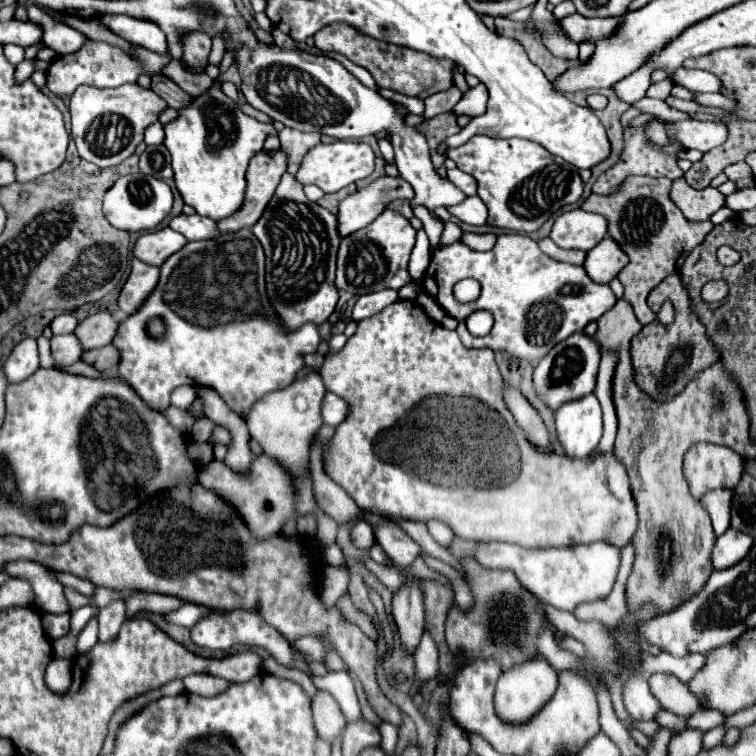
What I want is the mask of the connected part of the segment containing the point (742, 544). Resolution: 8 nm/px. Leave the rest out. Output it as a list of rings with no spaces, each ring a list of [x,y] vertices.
[[[732,528],[726,530],[726,534],[722,534],[712,550],[712,568],[714,570],[726,570],[732,568],[734,564],[738,564],[752,548],[754,538],[744,534],[744,532],[736,532]]]

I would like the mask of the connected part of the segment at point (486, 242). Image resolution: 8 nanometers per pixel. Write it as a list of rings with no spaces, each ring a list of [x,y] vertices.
[[[462,234],[462,242],[470,248],[470,250],[478,250],[478,252],[486,252],[494,246],[496,236],[494,234]]]

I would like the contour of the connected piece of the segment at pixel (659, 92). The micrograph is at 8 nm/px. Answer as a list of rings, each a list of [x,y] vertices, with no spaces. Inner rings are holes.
[[[668,79],[651,84],[646,97],[665,100],[668,97]]]

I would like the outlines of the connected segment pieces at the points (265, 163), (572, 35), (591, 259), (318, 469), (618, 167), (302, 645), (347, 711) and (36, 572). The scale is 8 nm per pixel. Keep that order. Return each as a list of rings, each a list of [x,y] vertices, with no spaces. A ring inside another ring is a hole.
[[[260,150],[250,160],[250,166],[246,172],[248,190],[246,190],[244,206],[240,208],[240,214],[234,214],[232,218],[218,222],[218,228],[222,232],[252,228],[260,220],[262,212],[266,210],[286,168],[288,168],[288,156],[284,150],[274,150],[274,152]]]
[[[572,14],[560,20],[562,30],[570,40],[576,44],[580,42],[598,42],[602,38],[608,38],[614,34],[614,30],[622,24],[622,16],[612,16],[612,18],[586,18],[582,14]]]
[[[610,236],[598,242],[592,250],[588,250],[584,270],[594,282],[608,284],[612,278],[618,276],[618,272],[628,264],[628,256],[622,252],[618,242]]]
[[[316,444],[310,450],[310,468],[312,468],[312,478],[314,478],[316,502],[330,518],[334,518],[338,524],[344,524],[352,516],[360,514],[360,508],[340,486],[336,486],[336,482],[332,482],[324,474],[320,458],[322,458],[322,448]]]
[[[640,114],[638,118],[632,118],[630,124],[624,128],[624,148],[620,152],[620,160],[606,172],[600,174],[600,178],[594,182],[592,186],[592,192],[594,194],[600,194],[600,196],[610,196],[614,192],[620,190],[622,182],[628,178],[628,176],[652,176],[652,178],[670,178],[670,180],[676,180],[680,178],[684,172],[678,168],[678,158],[676,154],[682,150],[680,142],[674,140],[674,138],[668,138],[670,142],[666,146],[660,146],[660,150],[654,150],[652,148],[652,140],[646,136],[646,124],[650,124],[652,120],[658,120],[662,122],[664,126],[668,124],[666,120],[660,120],[658,116],[652,116],[652,114]]]
[[[304,636],[304,638],[298,638],[296,642],[292,642],[292,646],[298,650],[298,652],[308,652],[314,660],[322,662],[324,660],[324,646],[318,642],[318,638],[314,636]]]
[[[330,672],[326,676],[312,674],[310,678],[312,678],[312,682],[318,690],[326,690],[336,698],[336,702],[340,704],[340,708],[342,708],[348,722],[364,720],[362,710],[360,710],[360,702],[358,702],[356,690],[354,690],[354,684],[352,684],[352,680],[346,672]]]
[[[10,562],[6,566],[6,572],[12,578],[22,578],[28,584],[32,584],[34,592],[34,604],[40,612],[50,614],[62,614],[66,612],[66,598],[64,598],[64,586],[56,580],[56,576],[36,562]]]

